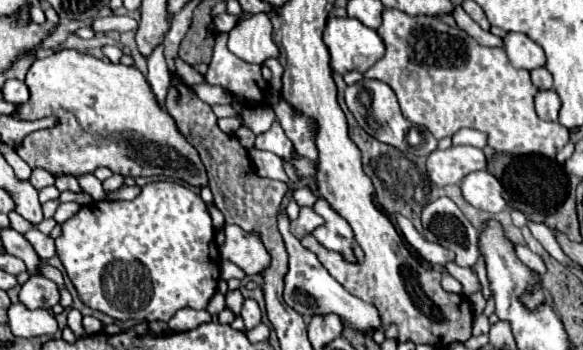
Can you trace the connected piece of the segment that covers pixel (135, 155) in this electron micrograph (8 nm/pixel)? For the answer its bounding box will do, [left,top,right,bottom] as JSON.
[16,49,208,189]

